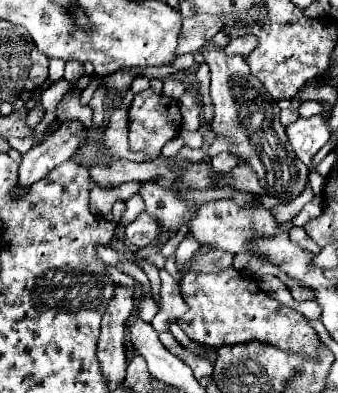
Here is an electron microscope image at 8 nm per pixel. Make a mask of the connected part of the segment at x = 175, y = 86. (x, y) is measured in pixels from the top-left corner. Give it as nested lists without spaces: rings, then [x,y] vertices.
[[[171,76],[163,78],[163,94],[165,94],[165,96],[177,100],[177,98],[183,94],[183,90],[185,90],[185,84],[183,84],[183,82],[179,82],[179,80],[171,78]]]

